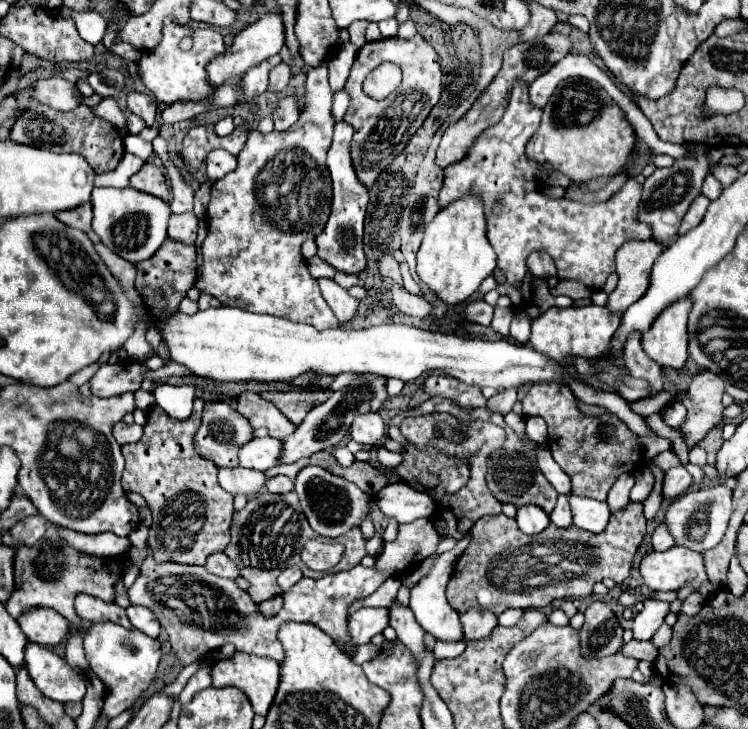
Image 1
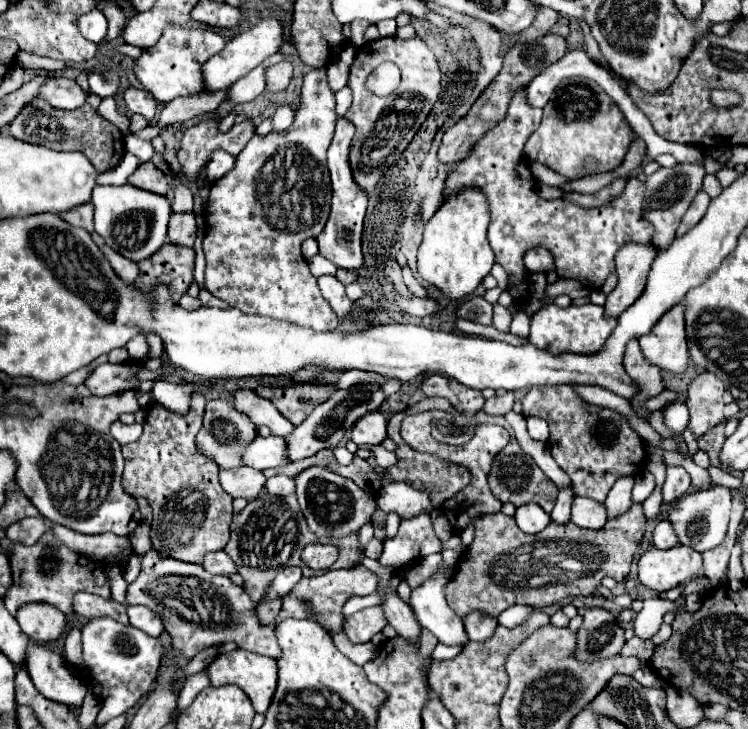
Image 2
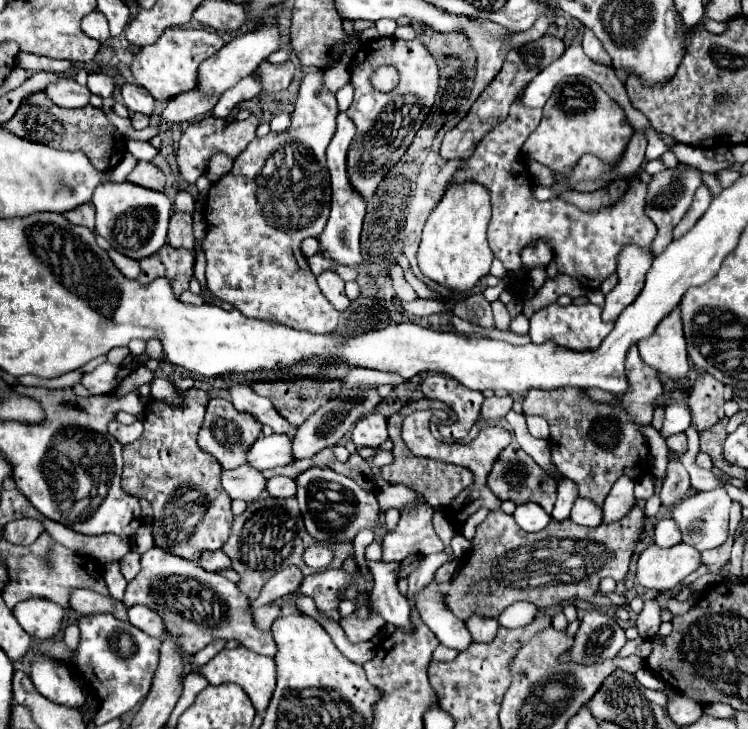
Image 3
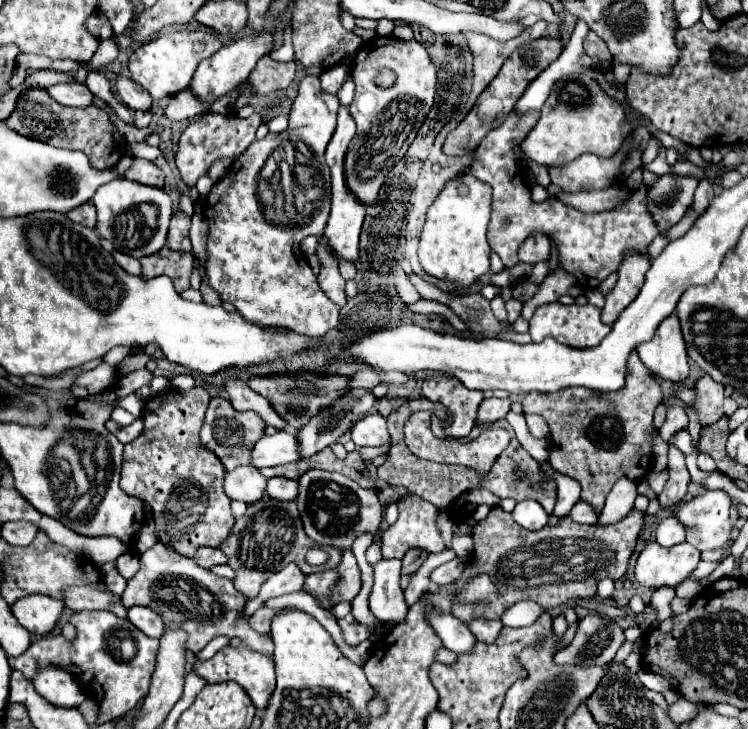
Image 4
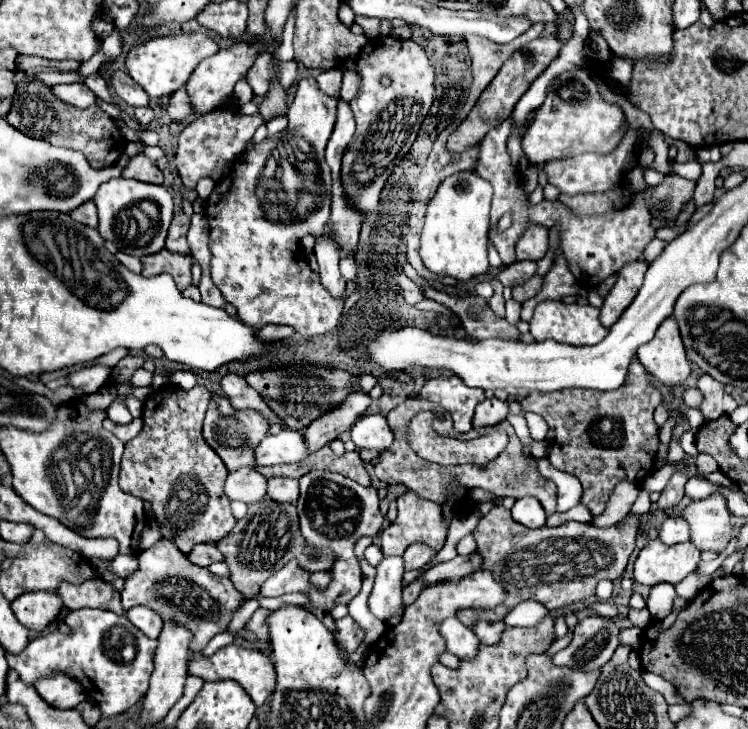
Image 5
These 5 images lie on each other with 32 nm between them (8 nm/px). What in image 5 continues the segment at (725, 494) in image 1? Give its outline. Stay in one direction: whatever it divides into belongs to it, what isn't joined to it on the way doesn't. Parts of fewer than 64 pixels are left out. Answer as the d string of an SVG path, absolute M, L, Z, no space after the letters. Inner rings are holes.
M710 496L706 500L692 502L682 512L684 518L690 520L692 542L700 550L724 552L732 538L732 514L726 508L726 500L722 496Z

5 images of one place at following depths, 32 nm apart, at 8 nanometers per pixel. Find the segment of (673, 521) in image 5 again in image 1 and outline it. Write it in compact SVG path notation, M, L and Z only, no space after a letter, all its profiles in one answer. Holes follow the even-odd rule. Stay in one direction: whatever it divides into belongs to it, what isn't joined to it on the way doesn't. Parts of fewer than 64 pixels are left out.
M664 522L658 524L656 530L654 530L654 534L652 534L652 548L654 548L654 550L668 550L668 548L672 548L674 544L676 544L676 540L672 538L668 526L666 526Z

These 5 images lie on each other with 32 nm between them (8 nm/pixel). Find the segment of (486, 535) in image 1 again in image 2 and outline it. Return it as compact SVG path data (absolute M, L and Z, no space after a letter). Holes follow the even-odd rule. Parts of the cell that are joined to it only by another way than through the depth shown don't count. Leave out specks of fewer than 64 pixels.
M634 504L620 518L608 520L600 530L580 528L574 522L550 522L538 534L524 534L512 516L502 512L486 514L476 524L468 558L460 562L458 574L446 584L448 606L460 618L470 612L484 612L496 618L512 604L546 608L576 596L592 596L600 578L612 576L620 582L628 576L632 556L644 536L644 524L646 518L640 504Z

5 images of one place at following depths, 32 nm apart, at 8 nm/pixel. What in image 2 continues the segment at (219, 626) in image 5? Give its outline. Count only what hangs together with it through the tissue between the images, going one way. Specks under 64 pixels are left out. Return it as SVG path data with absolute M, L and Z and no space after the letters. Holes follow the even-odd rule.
M150 550L142 556L142 570L138 574L138 578L128 584L128 592L126 592L126 604L142 604L148 606L150 610L154 610L162 622L166 632L172 636L172 646L180 652L184 652L186 658L194 658L200 650L214 646L214 644L224 644L224 642L236 642L238 648L244 648L248 652L254 654L262 654L262 656L270 656L270 658L278 658L280 656L280 646L274 640L274 624L262 626L256 620L254 614L254 602L248 598L248 594L230 582L230 578L226 576L214 576L210 572L206 572L200 564L192 564L192 562L182 562L176 558L162 558L162 554L158 550Z

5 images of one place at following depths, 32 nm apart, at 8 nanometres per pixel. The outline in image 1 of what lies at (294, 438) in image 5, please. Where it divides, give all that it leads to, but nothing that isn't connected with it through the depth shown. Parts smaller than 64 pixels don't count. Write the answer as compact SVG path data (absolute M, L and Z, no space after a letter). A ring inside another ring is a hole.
M272 436L254 438L240 450L240 466L264 472L272 466L278 466L280 456L282 456L282 440L276 440Z

